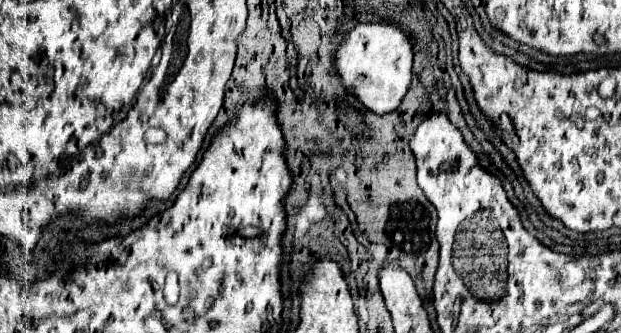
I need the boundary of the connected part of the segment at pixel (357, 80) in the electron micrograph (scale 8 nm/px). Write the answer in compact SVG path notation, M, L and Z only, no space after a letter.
M358 23L334 51L332 69L342 85L372 113L384 115L402 103L412 73L412 45L392 23Z

